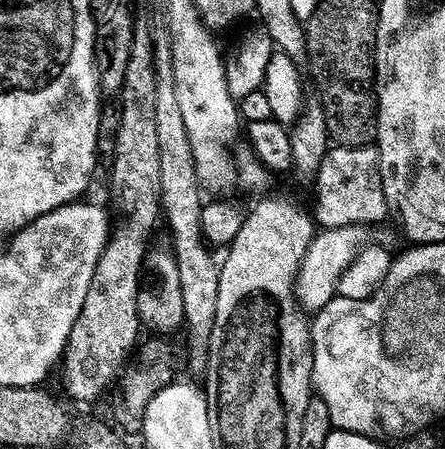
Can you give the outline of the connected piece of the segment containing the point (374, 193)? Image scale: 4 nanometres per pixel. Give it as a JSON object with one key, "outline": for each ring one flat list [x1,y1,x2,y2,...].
{"outline":[[346,145,328,148,312,182,314,182,312,216,322,229,349,225,374,227,377,221,387,220,390,208,388,199,384,199,377,148,370,145,362,145,358,149,350,149]]}

